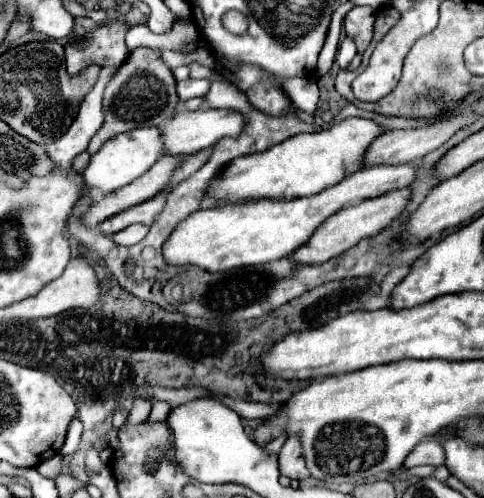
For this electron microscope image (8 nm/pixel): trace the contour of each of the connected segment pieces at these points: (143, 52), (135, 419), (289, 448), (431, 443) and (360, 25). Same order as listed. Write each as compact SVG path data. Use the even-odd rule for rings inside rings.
M150 47L134 49L104 89L104 99L102 99L104 125L90 141L88 153L90 155L96 153L104 141L108 141L120 133L132 131L132 129L140 129L140 127L162 129L176 113L178 101L180 99L176 95L176 79L172 75L170 67L162 61L160 53Z
M136 399L132 411L130 411L128 419L126 419L126 425L140 425L140 423L144 423L148 419L148 415L150 415L150 403L144 401L144 399Z
M296 437L286 439L282 451L278 453L278 465L280 465L280 473L286 475L288 479L304 481L304 479L310 477L308 467L306 467L304 457L302 457L300 441L296 441Z
M424 439L404 461L404 465L408 469L416 467L416 465L434 465L434 467L440 467L444 465L446 461L446 455L444 455L444 447L434 441L434 439Z
M354 7L344 17L346 37L356 43L358 53L362 55L372 39L372 25L374 25L374 9L372 7Z

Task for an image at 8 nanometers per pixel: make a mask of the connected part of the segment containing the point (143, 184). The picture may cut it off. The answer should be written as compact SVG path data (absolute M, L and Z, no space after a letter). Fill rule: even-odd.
M172 155L160 157L144 175L136 177L132 183L124 185L122 189L108 193L102 201L94 201L92 207L86 213L82 213L80 217L82 223L86 227L96 227L104 219L154 197L168 185L174 167L180 163L180 159L182 157L172 157Z

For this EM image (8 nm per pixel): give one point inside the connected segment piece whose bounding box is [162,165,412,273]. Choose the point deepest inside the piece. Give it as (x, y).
(222, 238)

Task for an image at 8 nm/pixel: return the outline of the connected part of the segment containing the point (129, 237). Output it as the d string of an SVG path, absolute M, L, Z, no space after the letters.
M136 224L113 234L110 238L118 245L131 246L144 239L149 231L149 226Z

